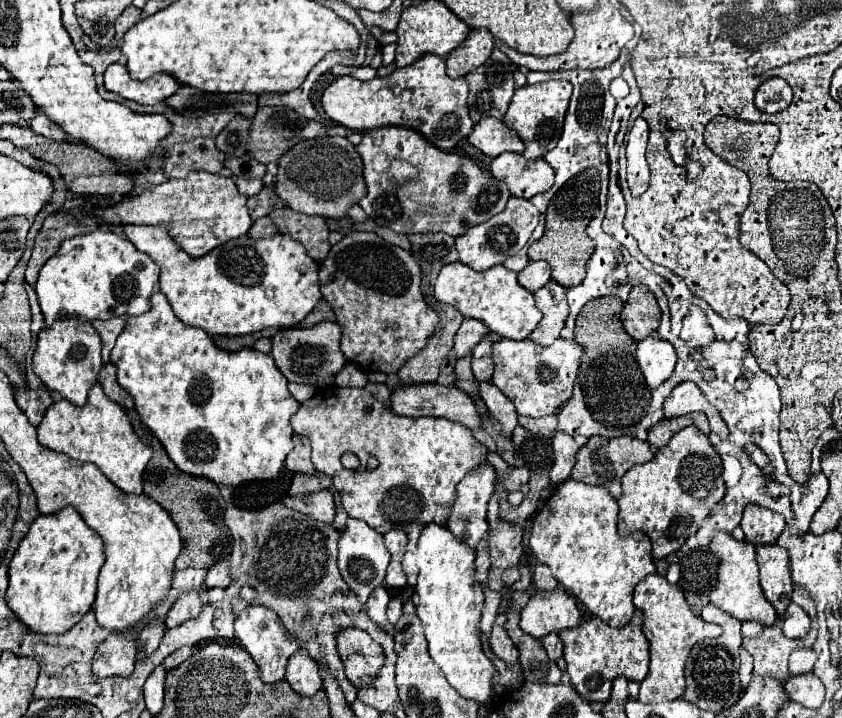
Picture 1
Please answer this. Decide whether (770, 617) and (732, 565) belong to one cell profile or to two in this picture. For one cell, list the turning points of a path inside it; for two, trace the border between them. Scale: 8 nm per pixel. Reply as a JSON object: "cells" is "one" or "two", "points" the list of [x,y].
{"cells":"one","points":[[747,592]]}

